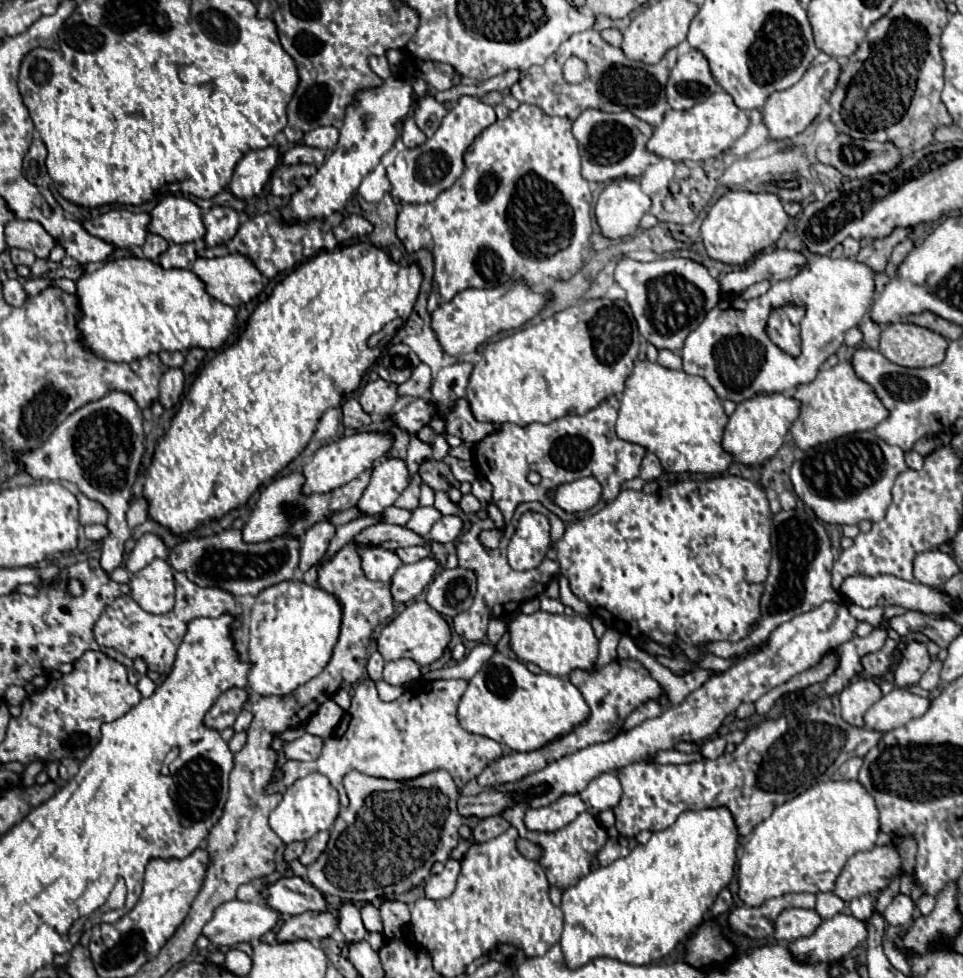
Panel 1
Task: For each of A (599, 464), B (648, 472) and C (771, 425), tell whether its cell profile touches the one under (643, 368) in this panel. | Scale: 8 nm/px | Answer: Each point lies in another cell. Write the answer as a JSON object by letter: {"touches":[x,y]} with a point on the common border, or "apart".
{"A":{"touches":[616,432]},"B":{"touches":[658,459]},"C":{"touches":[721,441]}}

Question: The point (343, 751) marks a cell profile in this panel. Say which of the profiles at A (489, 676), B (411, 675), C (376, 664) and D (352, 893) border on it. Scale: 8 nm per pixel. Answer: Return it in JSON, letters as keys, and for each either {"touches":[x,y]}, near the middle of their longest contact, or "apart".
{"A":{"touches":[466,729]},"B":{"touches":[415,683]},"C":{"touches":[370,679]},"D":{"touches":[393,779]}}

